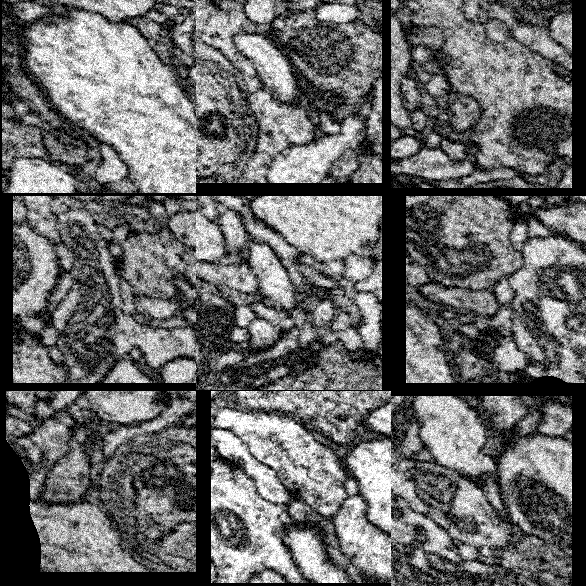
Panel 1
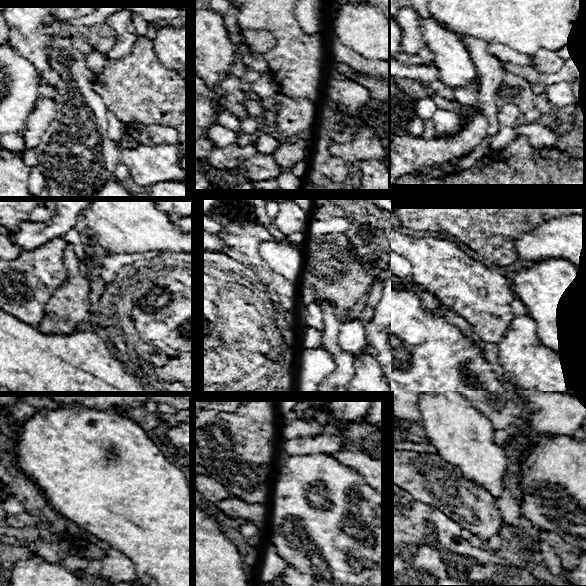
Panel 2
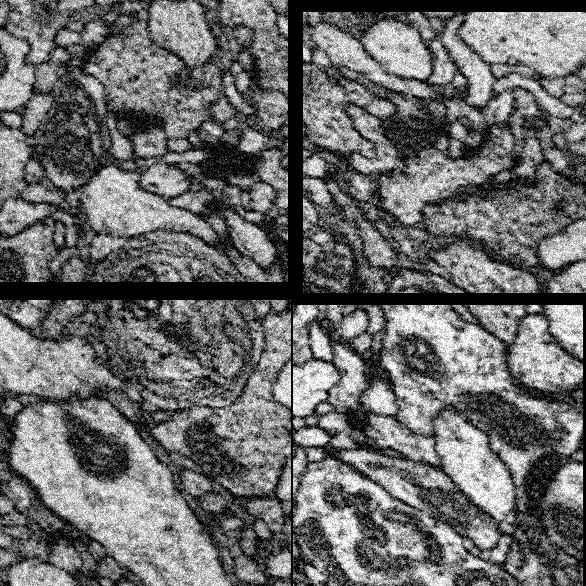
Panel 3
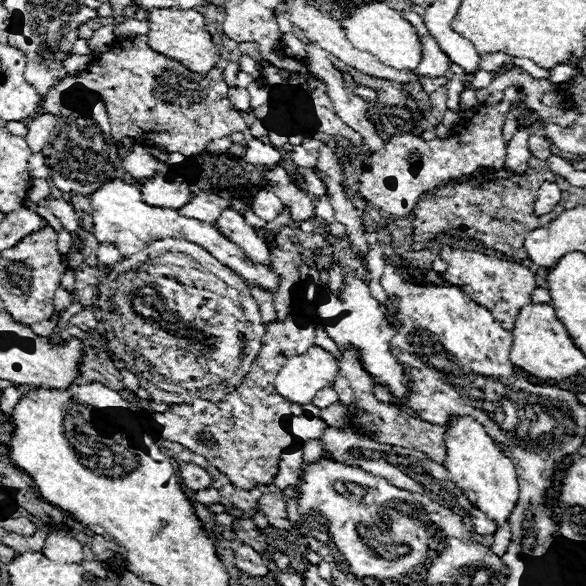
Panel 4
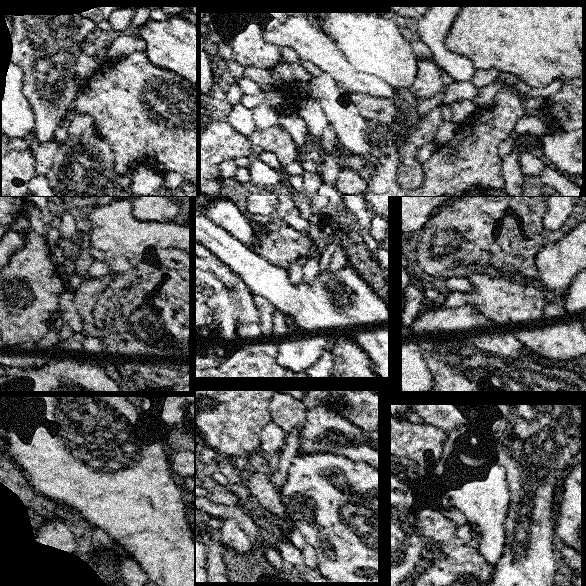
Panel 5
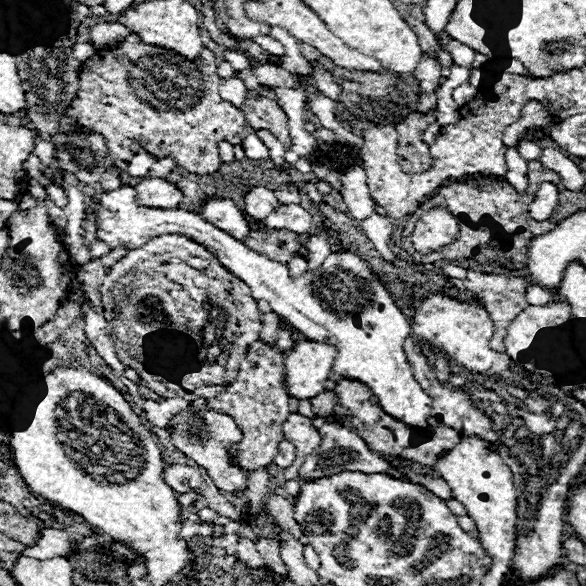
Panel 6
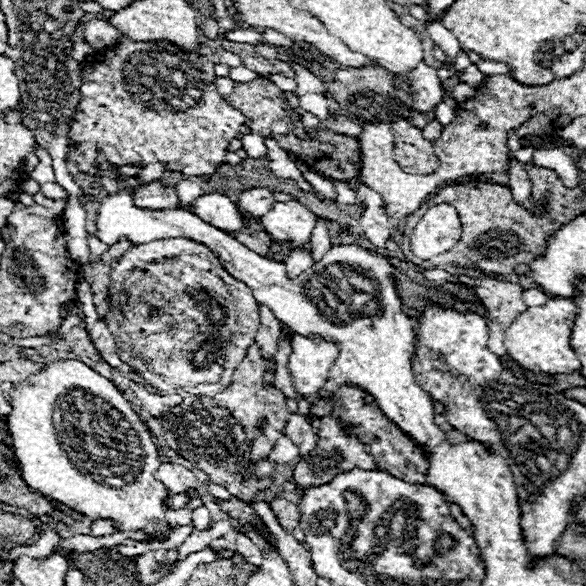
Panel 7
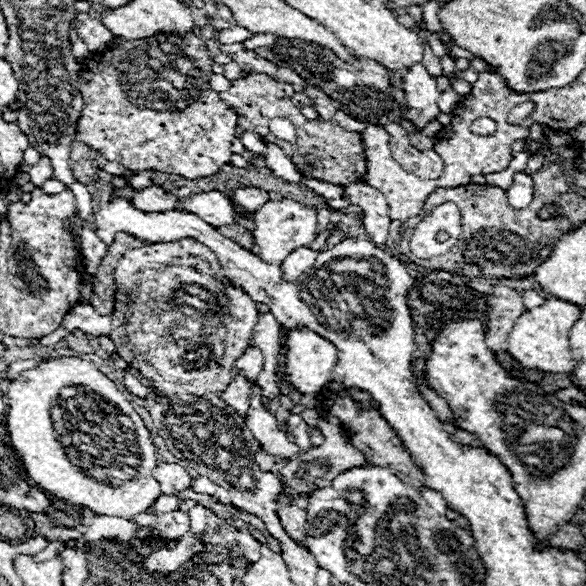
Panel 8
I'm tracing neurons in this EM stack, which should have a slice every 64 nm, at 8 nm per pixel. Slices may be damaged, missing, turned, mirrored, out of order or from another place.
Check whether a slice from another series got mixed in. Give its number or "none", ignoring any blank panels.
none

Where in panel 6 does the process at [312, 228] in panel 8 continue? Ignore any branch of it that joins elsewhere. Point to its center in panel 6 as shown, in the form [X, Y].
[294, 218]

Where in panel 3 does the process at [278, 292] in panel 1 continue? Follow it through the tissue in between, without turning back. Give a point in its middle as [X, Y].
[480, 80]

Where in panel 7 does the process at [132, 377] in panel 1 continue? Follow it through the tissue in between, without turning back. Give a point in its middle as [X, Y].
[376, 353]

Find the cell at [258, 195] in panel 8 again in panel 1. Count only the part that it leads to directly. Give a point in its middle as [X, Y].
[259, 8]

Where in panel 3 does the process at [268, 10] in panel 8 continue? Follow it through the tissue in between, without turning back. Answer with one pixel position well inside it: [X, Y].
[344, 50]

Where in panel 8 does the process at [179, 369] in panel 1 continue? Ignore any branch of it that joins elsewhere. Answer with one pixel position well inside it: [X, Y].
[153, 200]

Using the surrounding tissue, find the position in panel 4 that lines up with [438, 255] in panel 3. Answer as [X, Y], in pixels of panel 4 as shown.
[429, 244]

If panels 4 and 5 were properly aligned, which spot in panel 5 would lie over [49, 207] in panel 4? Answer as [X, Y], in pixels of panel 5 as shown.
[44, 227]

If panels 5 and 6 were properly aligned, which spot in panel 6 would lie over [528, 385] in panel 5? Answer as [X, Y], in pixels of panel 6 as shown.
[519, 402]

